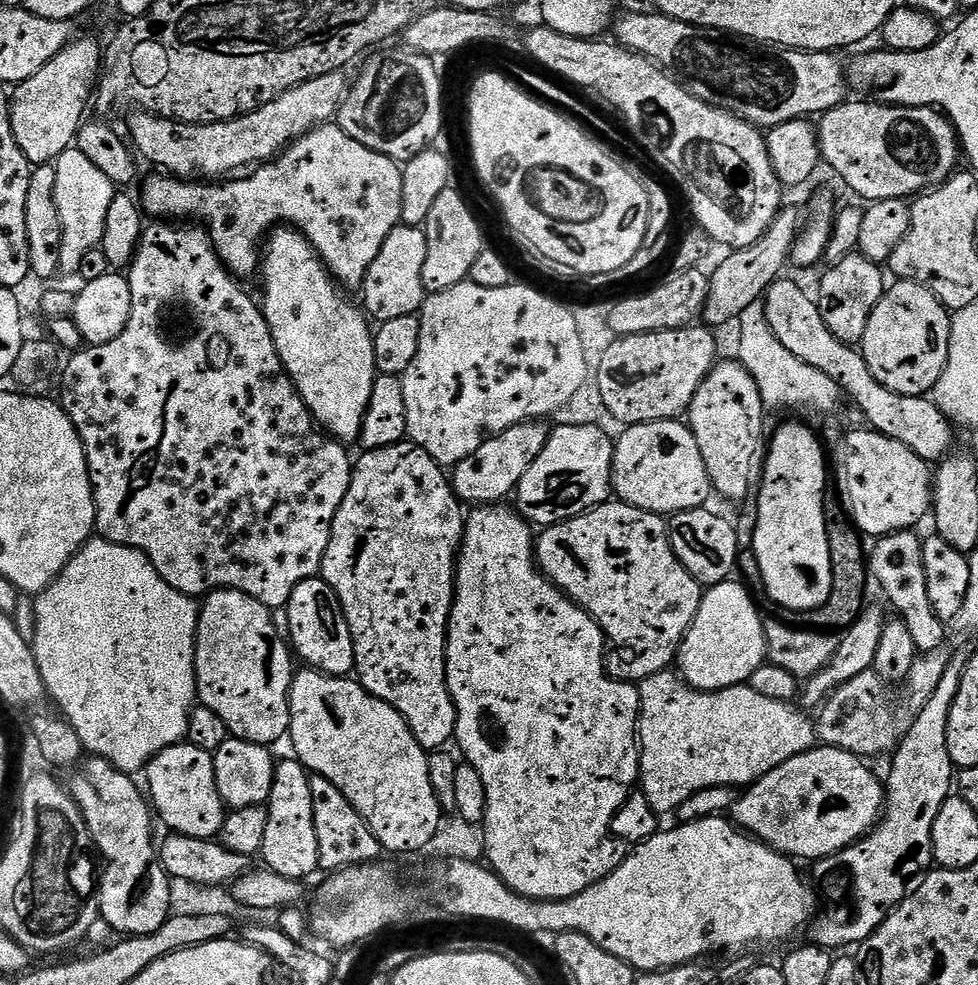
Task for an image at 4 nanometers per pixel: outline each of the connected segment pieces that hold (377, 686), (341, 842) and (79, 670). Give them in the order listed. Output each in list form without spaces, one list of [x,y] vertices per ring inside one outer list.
[[[401,442],[389,448],[374,448],[365,451],[363,455],[361,460],[355,461],[350,490],[346,490],[346,498],[342,498],[342,506],[332,523],[330,542],[326,546],[322,565],[322,579],[332,587],[334,594],[339,598],[344,617],[350,626],[356,655],[354,672],[358,677],[358,683],[367,692],[374,694],[394,710],[398,710],[398,714],[410,726],[414,738],[425,750],[440,750],[448,746],[448,743],[451,745],[456,734],[456,707],[446,678],[446,646],[448,645],[448,619],[452,604],[456,600],[456,557],[460,555],[460,543],[464,540],[466,512],[456,493],[452,491],[445,469],[417,444]]]
[[[309,775],[310,802],[314,802],[314,834],[318,834],[318,862],[319,871],[324,874],[341,872],[343,868],[353,868],[363,864],[374,864],[381,859],[382,849],[378,838],[366,826],[362,814],[350,806],[350,802],[326,778]]]
[[[103,538],[89,539],[76,552],[76,557],[61,570],[49,588],[35,597],[37,630],[31,642],[32,653],[36,655],[38,670],[42,674],[47,695],[56,699],[61,708],[63,719],[76,731],[85,753],[93,757],[106,759],[118,771],[136,774],[148,767],[148,764],[162,750],[181,743],[188,735],[188,713],[197,703],[196,694],[196,627],[200,621],[200,604],[195,599],[170,586],[162,574],[148,561],[148,555],[136,548],[127,548]]]

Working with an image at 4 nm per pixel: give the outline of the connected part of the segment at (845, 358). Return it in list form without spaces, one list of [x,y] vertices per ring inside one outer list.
[[[781,278],[768,287],[764,300],[766,322],[770,322],[770,330],[774,330],[774,338],[794,354],[794,358],[802,358],[806,366],[814,366],[814,370],[822,370],[826,378],[834,378],[838,382],[841,393],[846,394],[856,403],[856,408],[865,416],[867,427],[873,432],[880,432],[886,438],[894,438],[894,442],[902,442],[902,446],[910,446],[918,458],[929,462],[939,462],[953,451],[952,431],[954,425],[938,410],[938,406],[927,395],[907,396],[898,394],[870,374],[870,366],[866,366],[863,355],[853,345],[843,344],[826,326],[820,313],[819,303],[812,300],[792,280]]]

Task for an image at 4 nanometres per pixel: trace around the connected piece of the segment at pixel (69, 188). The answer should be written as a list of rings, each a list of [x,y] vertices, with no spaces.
[[[75,146],[65,150],[53,163],[55,170],[55,205],[62,222],[62,243],[59,250],[60,272],[77,275],[90,250],[102,243],[106,216],[116,193],[116,186],[94,162]]]

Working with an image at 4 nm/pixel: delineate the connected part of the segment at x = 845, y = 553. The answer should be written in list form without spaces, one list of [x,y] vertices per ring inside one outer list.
[[[840,500],[832,504],[832,519],[826,522],[826,530],[831,532],[830,558],[836,556],[836,564],[832,567],[832,593],[822,607],[813,612],[793,612],[790,620],[797,628],[810,628],[835,633],[837,630],[847,630],[864,611],[864,591],[870,584],[870,564],[866,559],[866,544],[861,540],[861,533],[857,532],[851,519],[846,515],[846,508]]]

